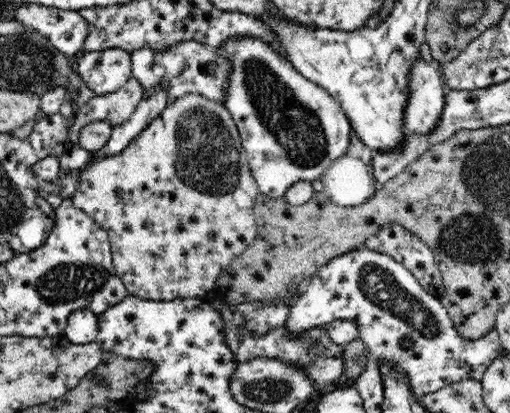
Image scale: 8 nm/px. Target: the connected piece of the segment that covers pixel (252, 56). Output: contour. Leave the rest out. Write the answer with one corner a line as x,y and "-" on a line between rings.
253,36
228,38
220,49
230,61
226,84
225,107
236,123
241,144
247,155
250,171
262,194
269,198
285,197
289,186
298,181
321,179
345,156
353,128
340,103
321,86
300,74
292,63
282,58
267,42

